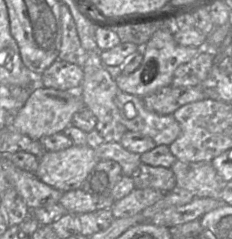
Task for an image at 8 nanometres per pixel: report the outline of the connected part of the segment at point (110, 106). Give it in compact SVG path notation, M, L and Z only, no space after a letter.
M87 52L84 78L78 89L85 108L97 118L96 128L106 142L120 142L128 131L122 122L116 96L120 89L115 77L105 68L100 52Z

